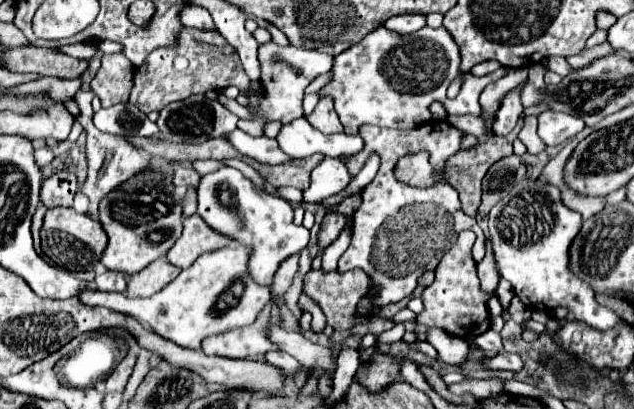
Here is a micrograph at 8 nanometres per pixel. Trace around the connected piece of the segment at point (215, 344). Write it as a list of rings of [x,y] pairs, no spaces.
[[[271,303],[261,311],[259,319],[241,329],[233,329],[203,341],[203,353],[221,355],[231,359],[255,359],[267,351],[277,351],[277,347],[267,339],[267,323],[269,323]]]

